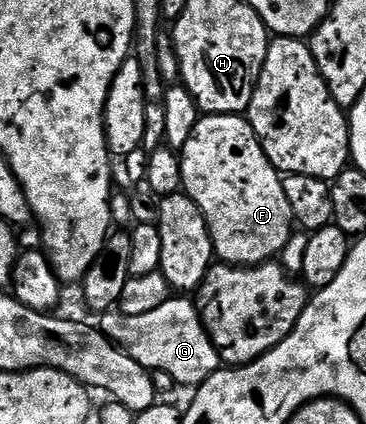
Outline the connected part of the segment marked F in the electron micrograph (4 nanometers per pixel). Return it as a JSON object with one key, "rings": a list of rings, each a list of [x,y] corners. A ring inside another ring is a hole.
{"rings":[[[214,113],[200,118],[191,139],[180,149],[181,183],[186,197],[197,204],[209,228],[213,252],[226,265],[264,265],[272,262],[295,232],[291,203],[283,192],[282,174],[267,159],[255,131],[244,116]]]}

